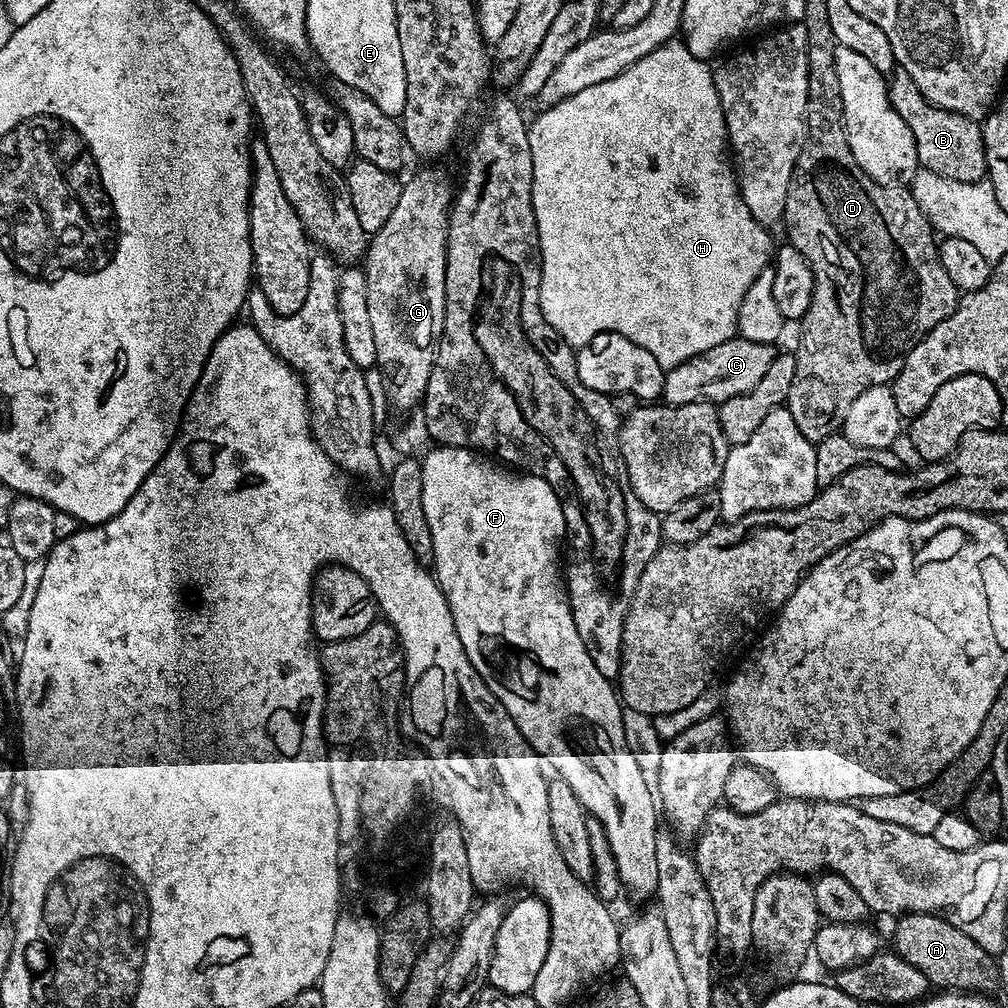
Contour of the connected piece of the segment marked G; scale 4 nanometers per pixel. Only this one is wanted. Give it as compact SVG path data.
M428 168L425 172L420 172L417 176L412 176L407 181L403 181L398 198L398 206L394 206L394 214L386 218L386 226L378 230L369 239L366 259L362 267L368 273L368 301L370 302L370 322L374 329L374 350L376 351L376 368L384 375L384 380L388 383L388 396L392 399L392 404L396 408L412 408L421 403L424 393L428 390L430 374L436 365L436 351L440 345L440 339L444 333L444 311L446 310L446 254L448 253L448 214L454 203L454 188L448 185L447 180L440 172Z

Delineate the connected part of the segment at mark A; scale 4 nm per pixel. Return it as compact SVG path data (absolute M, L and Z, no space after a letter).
M910 912L899 917L896 924L896 945L894 951L901 956L910 966L922 970L926 974L929 985L938 987L940 990L959 990L961 992L971 992L973 994L991 993L991 988L995 989L998 984L998 964L993 953L982 950L970 934L962 934L958 926L954 926L943 916L934 912Z

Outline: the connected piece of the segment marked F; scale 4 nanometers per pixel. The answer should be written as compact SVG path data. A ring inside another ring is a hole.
M433 447L433 452L425 451L422 456L422 510L426 510L426 522L430 522L430 538L434 542L434 575L440 589L444 592L446 602L450 606L450 614L454 618L454 626L458 630L458 638L462 638L462 646L474 666L474 670L486 682L486 686L502 702L504 709L514 718L518 730L526 738L526 742L541 761L549 769L557 772L559 779L578 794L578 802L582 802L584 811L589 817L602 822L606 838L610 842L610 850L614 854L614 862L618 862L618 874L621 885L628 888L648 888L655 890L658 886L657 859L655 858L655 834L658 827L658 800L650 787L649 777L641 772L626 742L620 717L622 701L614 687L613 681L602 678L602 673L594 666L590 654L578 638L578 626L574 626L572 607L568 601L566 576L562 571L562 545L566 540L564 531L564 515L558 494L541 476L521 474L500 462L493 462L487 455L471 448Z

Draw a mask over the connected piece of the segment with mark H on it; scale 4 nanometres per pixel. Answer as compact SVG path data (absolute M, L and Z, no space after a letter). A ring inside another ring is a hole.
M669 42L658 46L658 50L646 54L646 58L634 62L634 66L622 70L622 74L618 74L606 82L598 82L598 86L590 86L587 90L578 90L578 94L574 94L562 102L547 105L543 109L544 113L533 124L527 125L528 137L530 138L530 158L532 159L532 205L536 219L536 233L540 243L540 305L548 325L560 335L565 344L573 349L583 348L585 344L589 344L595 336L603 332L617 332L630 338L630 342L642 346L642 350L650 350L650 354L654 354L654 358L658 358L658 366L667 370L702 354L706 350L714 350L714 346L722 346L722 342L733 339L737 335L736 323L738 322L738 310L742 306L742 298L746 298L746 290L750 290L754 278L758 278L758 274L762 274L762 270L769 267L774 245L772 246L772 240L768 237L769 229L753 218L750 210L740 198L736 173L730 163L728 131L722 114L722 102L718 98L718 90L712 73L713 69L710 67L709 61L694 58L694 54L690 54L690 50L682 42Z

